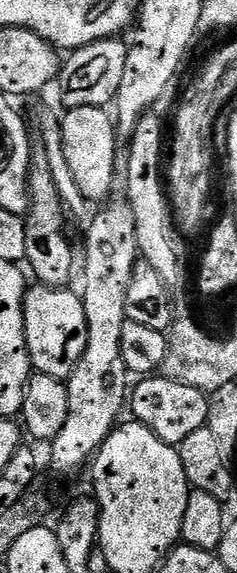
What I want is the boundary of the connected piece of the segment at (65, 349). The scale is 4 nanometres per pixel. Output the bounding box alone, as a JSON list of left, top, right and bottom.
[24,285,88,381]

